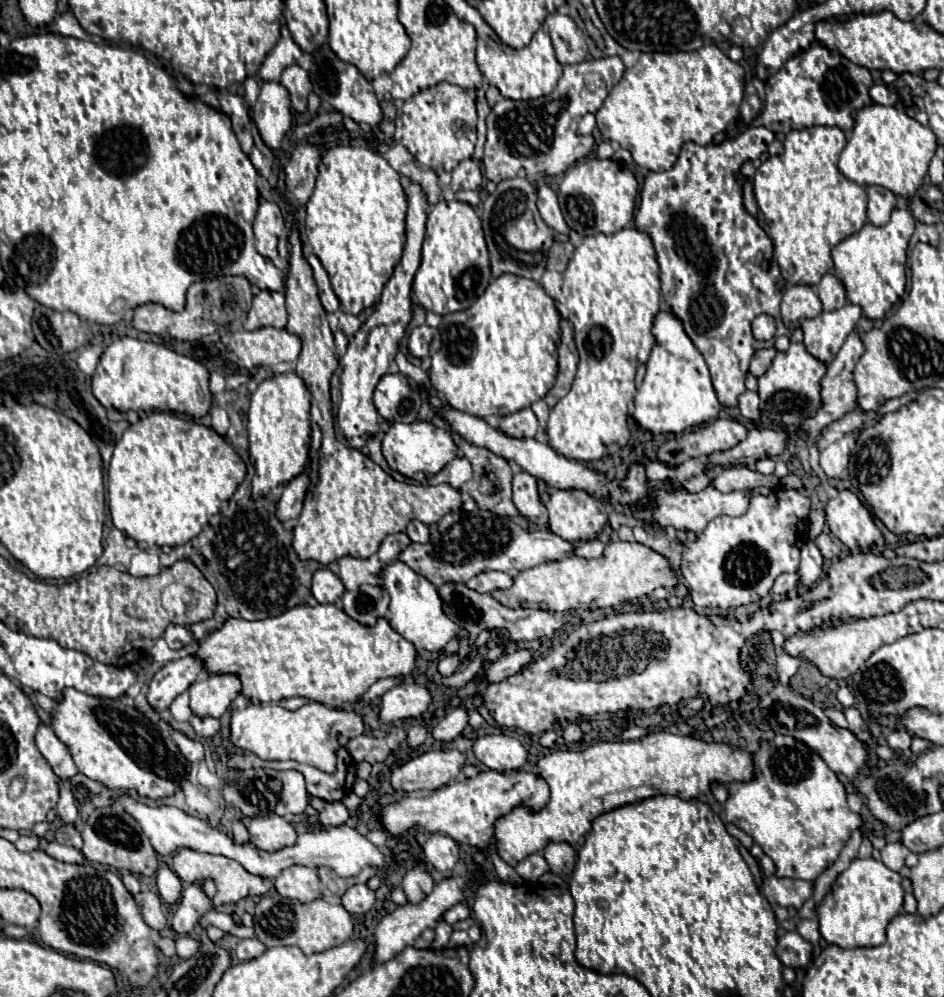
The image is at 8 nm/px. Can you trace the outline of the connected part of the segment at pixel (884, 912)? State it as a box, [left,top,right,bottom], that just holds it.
[818,858,904,948]

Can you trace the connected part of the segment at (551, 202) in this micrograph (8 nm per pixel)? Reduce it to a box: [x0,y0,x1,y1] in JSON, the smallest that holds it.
[538,184,568,234]

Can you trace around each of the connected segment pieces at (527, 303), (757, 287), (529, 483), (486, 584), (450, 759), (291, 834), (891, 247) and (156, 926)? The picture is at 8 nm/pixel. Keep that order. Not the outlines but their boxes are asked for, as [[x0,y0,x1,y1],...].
[[430,276,560,418],[636,128,790,408],[512,470,548,526],[466,572,512,592],[392,750,466,792],[248,814,296,852],[832,208,916,320],[134,890,166,932]]

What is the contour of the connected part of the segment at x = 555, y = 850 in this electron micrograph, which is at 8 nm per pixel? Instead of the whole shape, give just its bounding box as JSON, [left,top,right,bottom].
[544,842,576,876]

